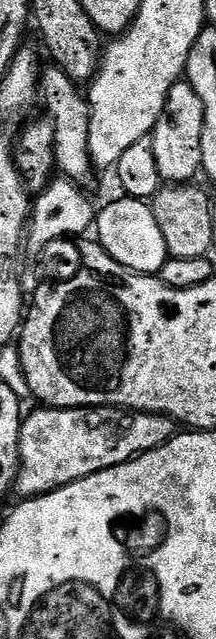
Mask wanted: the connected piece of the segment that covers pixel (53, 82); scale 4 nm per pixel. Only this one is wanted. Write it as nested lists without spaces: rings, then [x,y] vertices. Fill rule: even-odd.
[[[58,67],[50,68],[42,70],[41,93],[45,101],[47,97],[48,114],[46,113],[46,116],[55,126],[55,168],[66,180],[74,181],[80,187],[88,187],[87,185],[94,183],[94,175],[96,176],[91,163],[91,152],[87,149],[89,147],[88,129],[91,107],[87,104],[86,96],[82,92],[79,94],[80,86],[73,79],[69,79],[69,75],[65,75],[65,71],[61,71]]]

